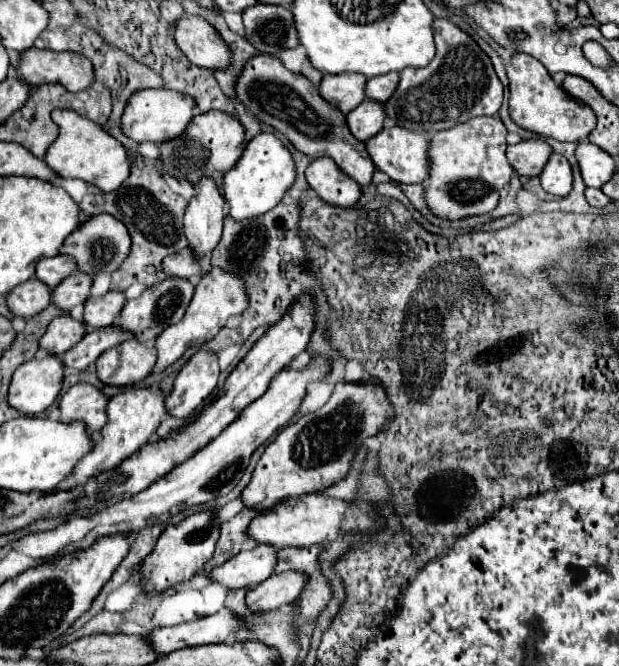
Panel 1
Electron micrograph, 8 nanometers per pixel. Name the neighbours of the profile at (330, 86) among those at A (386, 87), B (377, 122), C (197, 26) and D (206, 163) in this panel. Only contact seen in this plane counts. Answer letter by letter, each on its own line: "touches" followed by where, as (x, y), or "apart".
A: touches (364, 88)
B: touches (356, 106)
C: apart
D: apart

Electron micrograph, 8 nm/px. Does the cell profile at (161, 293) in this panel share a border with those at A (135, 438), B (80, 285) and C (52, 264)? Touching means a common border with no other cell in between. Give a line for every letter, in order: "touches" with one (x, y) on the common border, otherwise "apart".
A: apart
B: apart
C: apart

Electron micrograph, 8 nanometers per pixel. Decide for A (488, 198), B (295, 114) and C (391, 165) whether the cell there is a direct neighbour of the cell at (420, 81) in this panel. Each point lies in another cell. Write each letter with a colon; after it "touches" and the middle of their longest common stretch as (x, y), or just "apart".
A: touches (463, 123)
B: apart
C: touches (412, 129)

